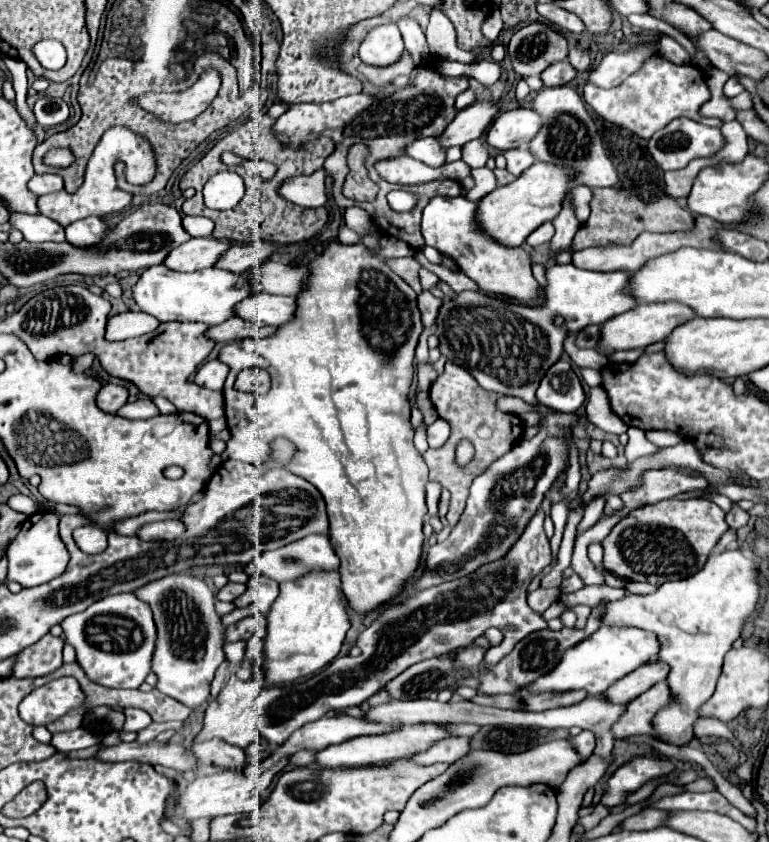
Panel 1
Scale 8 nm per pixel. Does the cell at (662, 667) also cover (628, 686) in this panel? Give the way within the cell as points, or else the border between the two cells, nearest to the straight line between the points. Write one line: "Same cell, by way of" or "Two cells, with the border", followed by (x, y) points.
Same cell, by way of (645, 676)

